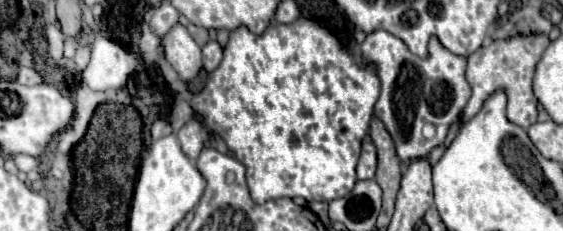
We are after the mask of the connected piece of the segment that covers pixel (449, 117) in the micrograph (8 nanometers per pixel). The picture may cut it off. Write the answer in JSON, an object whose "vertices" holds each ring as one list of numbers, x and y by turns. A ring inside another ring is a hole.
{"vertices":[[387,30,367,34,360,48,363,60,377,66,377,74,381,78,381,96,375,104,375,116,383,120,385,128,393,136,397,156,403,164,427,156,445,140,449,126,457,120,457,114,465,108,471,96,471,88,465,80,467,58,449,52,437,40,431,40,429,44,429,58,419,58,409,52,405,42],[427,126,433,126,435,134,427,136]]}

